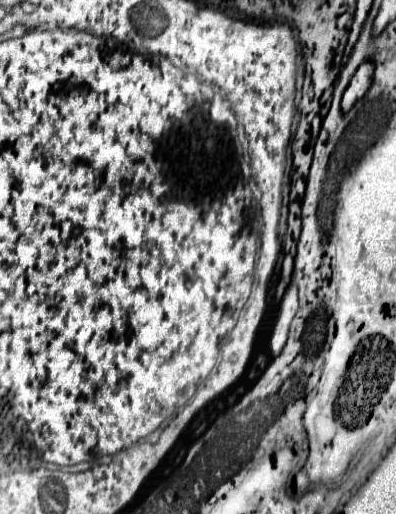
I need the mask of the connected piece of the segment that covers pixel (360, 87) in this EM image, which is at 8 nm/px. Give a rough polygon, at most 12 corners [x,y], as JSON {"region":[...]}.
{"region":[[372,62],[356,70],[342,98],[342,108],[350,110],[354,102],[368,92],[372,82]]}

